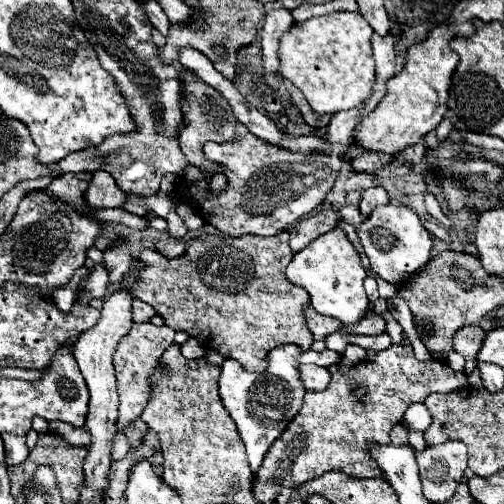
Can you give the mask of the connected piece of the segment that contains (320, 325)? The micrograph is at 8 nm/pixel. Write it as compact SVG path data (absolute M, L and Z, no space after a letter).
M307 308L305 318L307 318L307 326L313 332L313 338L315 340L323 340L327 334L337 332L341 328L341 322L339 320L331 318L331 316L321 316L313 308Z

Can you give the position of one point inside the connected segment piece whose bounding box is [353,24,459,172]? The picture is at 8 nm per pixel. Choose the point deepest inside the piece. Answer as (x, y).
(416, 101)

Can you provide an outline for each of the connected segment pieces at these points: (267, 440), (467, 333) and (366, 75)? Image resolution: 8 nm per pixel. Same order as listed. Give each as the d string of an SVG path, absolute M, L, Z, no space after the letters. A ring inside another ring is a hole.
M283 344L271 354L267 354L267 368L265 372L247 372L239 362L231 360L231 378L225 384L219 384L219 396L225 406L225 410L231 414L231 418L237 424L237 430L247 446L247 456L251 470L257 474L257 468L261 466L261 460L269 446L281 436L281 432L287 428L287 424L299 414L303 404L305 386L299 374L301 364L319 364L319 366L333 366L341 362L341 354L333 350L313 352L313 350L299 350L299 346Z
M467 326L467 328L461 328L455 338L453 338L453 350L457 354L463 354L465 358L465 374L471 374L473 368L475 368L475 358L477 358L477 352L481 350L481 342L485 338L485 332L479 330L479 328L473 328L473 326Z
M331 12L295 24L279 42L279 58L281 58L279 74L291 80L305 94L309 106L317 114L335 114L339 110L355 108L363 100L367 100L373 90L375 62L371 54L371 34L373 30L369 22L359 12Z

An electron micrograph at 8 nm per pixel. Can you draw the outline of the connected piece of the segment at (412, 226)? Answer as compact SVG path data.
M385 204L377 206L377 210L371 212L371 216L365 218L361 228L357 230L363 250L371 262L371 270L391 282L397 284L403 278L415 274L421 266L425 266L431 258L431 234L421 224L419 214L405 204Z

